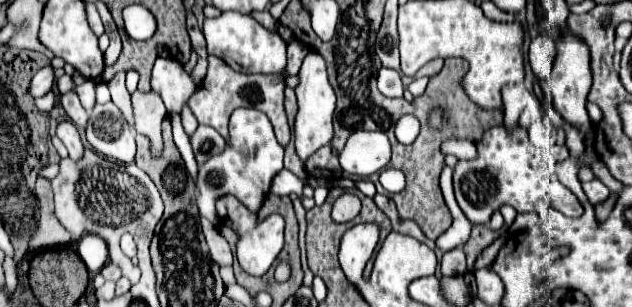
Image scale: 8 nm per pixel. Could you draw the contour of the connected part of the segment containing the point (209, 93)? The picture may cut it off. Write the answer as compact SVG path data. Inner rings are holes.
M208 55L206 77L204 77L202 85L196 89L196 93L188 99L188 105L190 105L192 113L196 115L198 123L214 127L226 140L229 137L228 119L230 119L232 111L238 107L252 107L252 109L258 109L268 115L280 145L286 147L286 143L290 141L290 127L286 123L286 113L284 113L284 77L282 75L258 77L252 73L250 75L238 73L238 71L230 69L226 63L222 63L222 59Z

